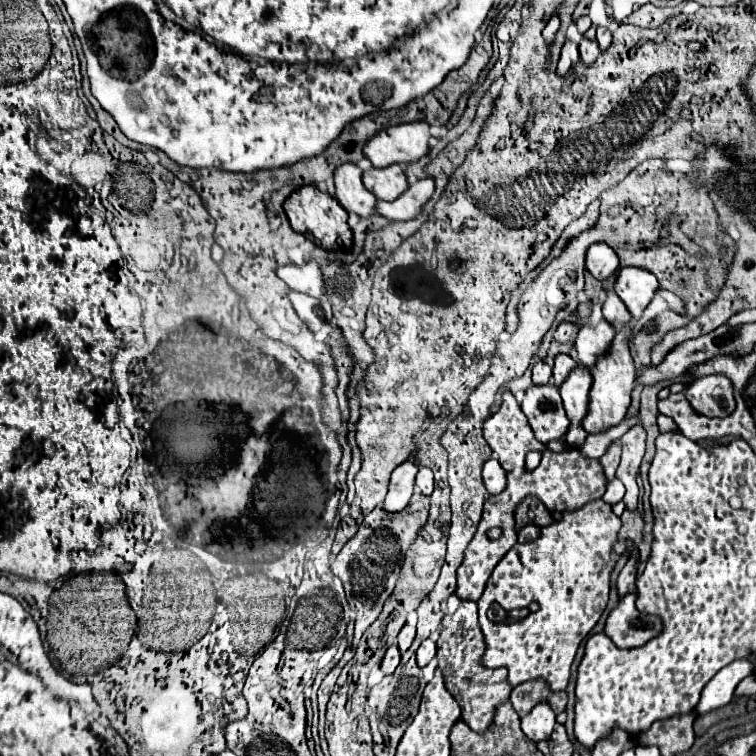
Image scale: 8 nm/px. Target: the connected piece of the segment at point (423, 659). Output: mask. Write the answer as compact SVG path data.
M426 639L418 647L418 651L416 651L416 663L418 663L418 667L426 667L434 659L434 655L436 655L436 643L432 639Z

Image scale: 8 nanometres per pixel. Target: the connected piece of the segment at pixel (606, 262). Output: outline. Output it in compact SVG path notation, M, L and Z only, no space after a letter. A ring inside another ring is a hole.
M594 243L586 253L586 269L600 281L614 275L620 261L616 251L606 243Z

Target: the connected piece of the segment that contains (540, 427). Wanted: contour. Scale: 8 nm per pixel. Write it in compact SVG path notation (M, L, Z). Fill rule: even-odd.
M532 385L524 395L522 411L528 417L538 441L548 443L560 439L566 433L568 417L554 385Z

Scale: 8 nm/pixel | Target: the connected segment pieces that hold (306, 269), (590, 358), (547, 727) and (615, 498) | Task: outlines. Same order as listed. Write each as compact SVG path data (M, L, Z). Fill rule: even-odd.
M308 261L304 265L284 265L278 267L278 277L298 293L306 293L316 299L326 299L328 291L324 285L324 275L322 269L316 261Z
M604 319L598 325L584 325L578 331L576 337L576 361L586 367L586 369L594 369L596 361L600 357L606 355L606 349L612 347L612 339L614 339L614 327L610 323L606 323Z
M540 701L526 717L522 717L522 731L536 743L550 739L554 725L556 725L556 715L546 701Z
M614 479L614 481L608 483L608 489L606 489L602 499L606 503L610 503L610 505L616 505L618 501L622 501L622 497L624 497L624 485L618 479Z

